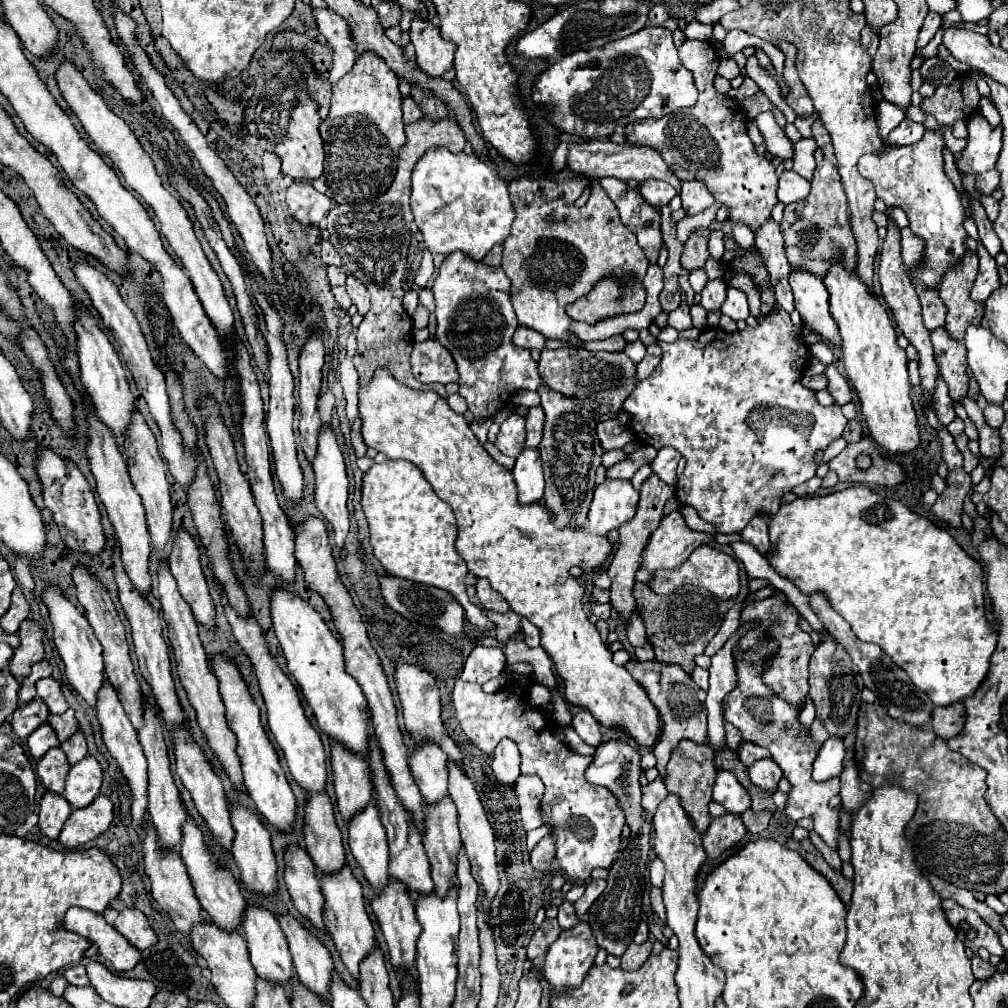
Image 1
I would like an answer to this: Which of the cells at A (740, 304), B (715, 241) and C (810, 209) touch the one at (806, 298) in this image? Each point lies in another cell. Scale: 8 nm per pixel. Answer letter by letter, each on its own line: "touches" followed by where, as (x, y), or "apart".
A: apart
B: apart
C: touches (808, 271)

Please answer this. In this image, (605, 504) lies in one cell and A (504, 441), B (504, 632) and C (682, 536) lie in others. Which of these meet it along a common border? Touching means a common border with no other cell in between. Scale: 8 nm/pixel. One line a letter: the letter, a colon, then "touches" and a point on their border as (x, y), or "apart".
A: apart
B: apart
C: apart

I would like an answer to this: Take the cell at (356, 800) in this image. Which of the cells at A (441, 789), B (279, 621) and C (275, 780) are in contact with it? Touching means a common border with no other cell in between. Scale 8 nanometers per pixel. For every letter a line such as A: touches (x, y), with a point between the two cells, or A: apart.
A: apart
B: touches (350, 750)
C: apart

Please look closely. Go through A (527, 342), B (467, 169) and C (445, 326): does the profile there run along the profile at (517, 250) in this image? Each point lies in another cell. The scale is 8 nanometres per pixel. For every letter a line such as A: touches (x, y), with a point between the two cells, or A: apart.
A: touches (534, 330)
B: touches (514, 212)
C: touches (510, 295)

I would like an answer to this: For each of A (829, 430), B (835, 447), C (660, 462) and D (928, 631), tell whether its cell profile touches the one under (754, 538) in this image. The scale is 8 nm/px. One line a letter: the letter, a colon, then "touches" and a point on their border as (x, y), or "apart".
A: touches (752, 518)
B: apart
C: apart
D: touches (768, 536)

